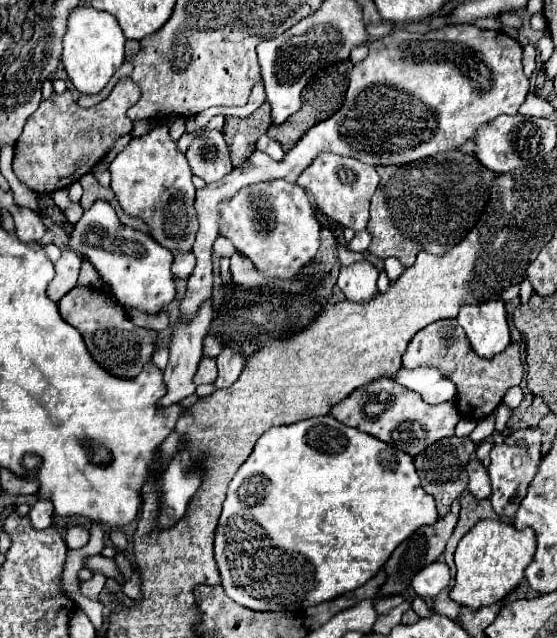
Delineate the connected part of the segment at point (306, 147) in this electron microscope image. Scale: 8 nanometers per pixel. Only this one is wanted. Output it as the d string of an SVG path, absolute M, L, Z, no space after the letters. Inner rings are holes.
M444 26L444 28L438 28L438 30L430 30L430 32L426 32L426 34L410 34L410 32L404 32L404 30L394 30L394 32L390 32L388 36L380 38L380 40L368 42L368 56L366 56L362 62L354 64L354 68L352 68L352 72L348 74L348 78L350 78L350 84L348 84L348 90L346 90L346 98L344 98L342 108L340 108L332 118L326 118L326 120L314 124L314 126L300 138L300 142L298 142L290 152L286 152L286 156L284 156L280 162L268 158L268 154L264 154L264 152L260 152L260 150L254 150L254 154L252 154L242 166L234 168L232 174L228 174L228 176L222 178L220 182L206 184L204 190L198 190L198 192L196 192L196 212L198 212L198 222L200 222L200 230L198 230L196 242L194 242L194 246L192 246L192 250L194 250L194 254L196 254L196 268L194 268L192 276L188 278L188 292L186 292L186 296L184 296L182 304L180 304L180 316L182 316L182 318L190 318L192 314L196 314L196 310L200 308L200 302L204 302L204 300L210 296L210 292L212 292L212 252L210 252L210 250L212 250L212 242L216 240L216 234L218 234L220 204L222 204L222 202L228 202L230 198L234 198L242 188L246 188L246 186L250 186L250 184L258 184L258 182L272 182L272 180L276 180L276 178L294 184L296 178L300 176L300 172L304 172L306 166L312 164L312 160L314 160L316 154L320 154L320 152L334 152L334 154L340 154L340 156L356 158L356 160L360 160L360 162L364 162L364 164L370 164L370 166L380 166L380 164L408 164L408 162L416 162L416 160L420 160L420 158L438 154L438 152L446 152L446 150L458 148L460 144L464 144L466 140L470 140L472 134L476 132L476 128L482 126L484 122L494 120L494 118L500 116L500 114L516 114L520 102L524 102L524 96L526 96L528 90L530 90L530 82L528 82L528 78L526 78L524 72L522 72L522 46L518 44L518 40L510 38L508 34L504 34L504 32L500 32L500 30L480 30L480 28L476 28L476 26Z

